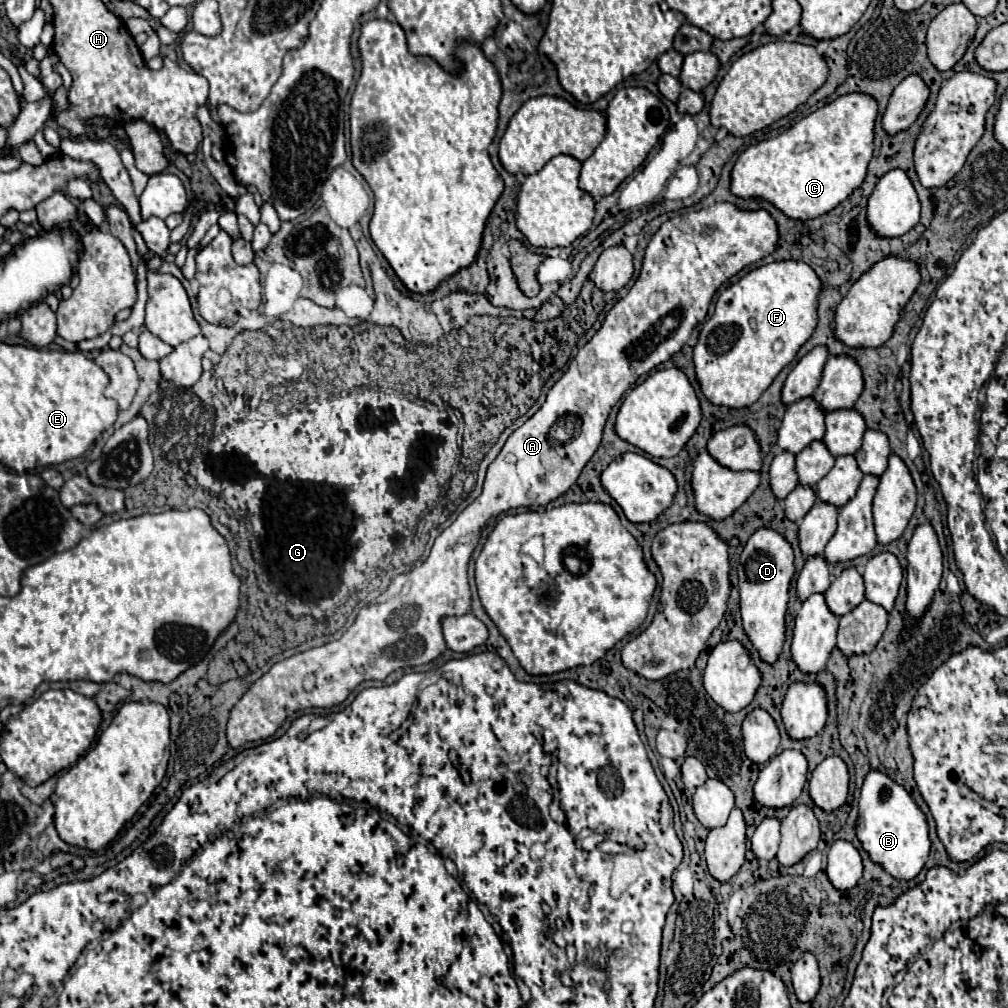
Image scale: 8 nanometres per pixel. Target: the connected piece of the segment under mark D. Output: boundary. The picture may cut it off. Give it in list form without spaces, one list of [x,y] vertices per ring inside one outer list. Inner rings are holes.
[[[758,529],[746,543],[738,565],[742,627],[764,663],[774,665],[784,645],[784,615],[788,587],[794,575],[794,551],[790,543],[772,529]]]

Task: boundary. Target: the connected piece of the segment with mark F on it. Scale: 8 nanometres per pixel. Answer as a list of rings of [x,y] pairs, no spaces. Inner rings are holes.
[[[774,261],[726,287],[694,347],[694,371],[712,405],[742,409],[758,401],[774,377],[796,357],[816,327],[820,279],[802,261]]]

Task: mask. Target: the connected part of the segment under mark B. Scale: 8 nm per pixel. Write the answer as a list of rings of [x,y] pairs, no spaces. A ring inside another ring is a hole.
[[[870,771],[864,779],[856,837],[860,839],[862,849],[868,853],[872,863],[880,865],[898,881],[910,881],[918,877],[930,853],[928,823],[924,813],[918,809],[904,787],[898,787],[898,783],[894,783],[888,775],[882,775],[880,771]]]

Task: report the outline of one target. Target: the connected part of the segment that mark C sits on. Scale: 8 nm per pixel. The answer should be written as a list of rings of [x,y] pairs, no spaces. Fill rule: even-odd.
[[[850,93],[834,99],[832,103],[816,109],[814,113],[798,121],[782,135],[748,147],[736,159],[734,169],[730,173],[730,193],[742,199],[768,201],[794,221],[810,221],[832,211],[838,203],[850,197],[852,191],[858,189],[866,177],[866,167],[874,151],[872,139],[874,139],[876,115],[878,115],[878,105],[874,103],[874,99],[870,99],[870,95]]]

